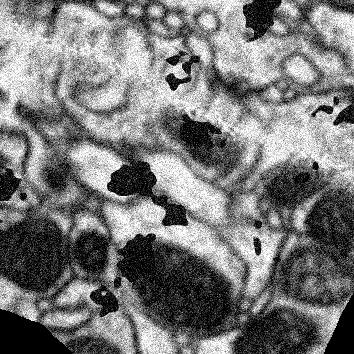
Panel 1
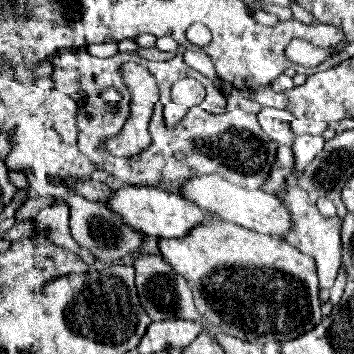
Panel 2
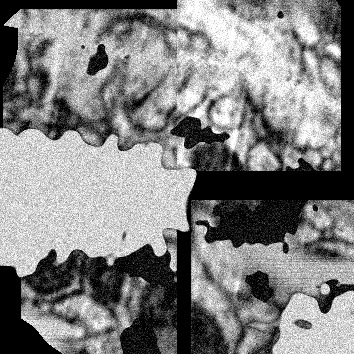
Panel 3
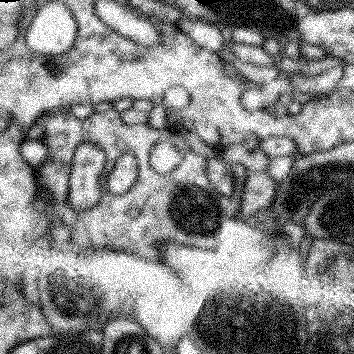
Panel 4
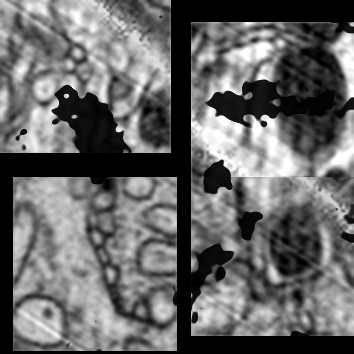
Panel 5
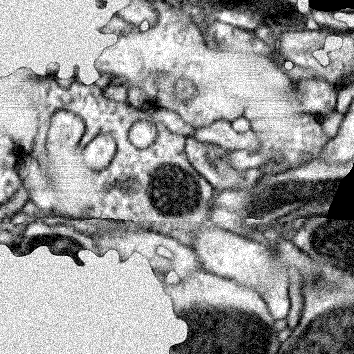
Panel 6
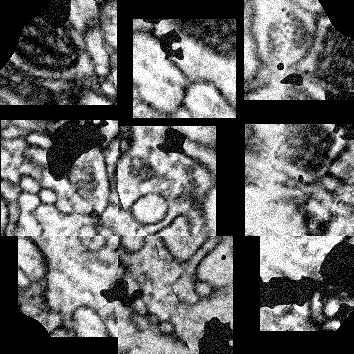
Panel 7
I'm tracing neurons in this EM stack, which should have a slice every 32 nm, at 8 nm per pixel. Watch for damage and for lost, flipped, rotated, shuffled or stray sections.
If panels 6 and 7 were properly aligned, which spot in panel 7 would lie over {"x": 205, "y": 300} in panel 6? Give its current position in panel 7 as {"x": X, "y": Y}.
{"x": 202, "y": 56}

